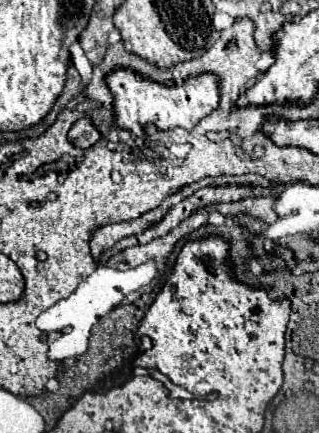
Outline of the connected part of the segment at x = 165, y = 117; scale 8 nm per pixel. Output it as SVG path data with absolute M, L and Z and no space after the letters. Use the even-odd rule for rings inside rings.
M116 70L106 78L106 84L114 94L114 114L116 114L118 126L134 132L136 136L144 136L142 126L146 122L154 122L160 130L170 130L176 126L190 130L198 124L200 118L210 114L220 100L218 78L214 74L200 74L200 76L188 78L180 86L176 84L160 86L132 70Z

